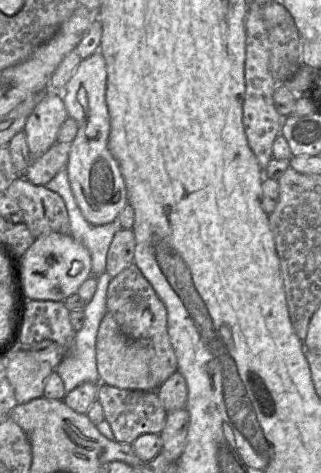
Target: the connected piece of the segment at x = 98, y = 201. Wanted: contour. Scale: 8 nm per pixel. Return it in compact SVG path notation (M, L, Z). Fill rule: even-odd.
M100 50L82 59L67 83L62 95L63 103L70 118L77 122L78 130L70 145L67 164L68 178L76 203L84 218L93 225L104 225L116 219L128 203L127 190L117 161L108 149L110 133L110 116L106 102L107 69L104 56Z

